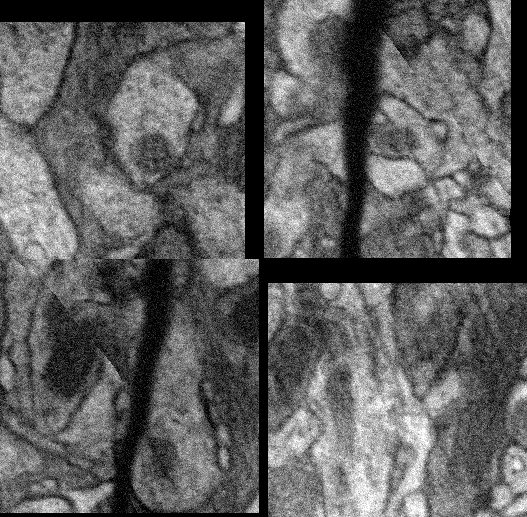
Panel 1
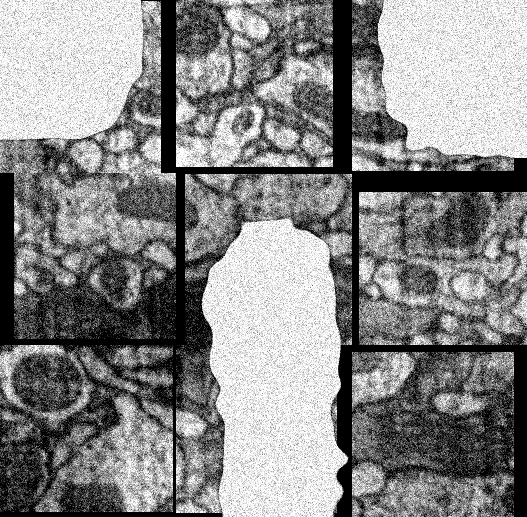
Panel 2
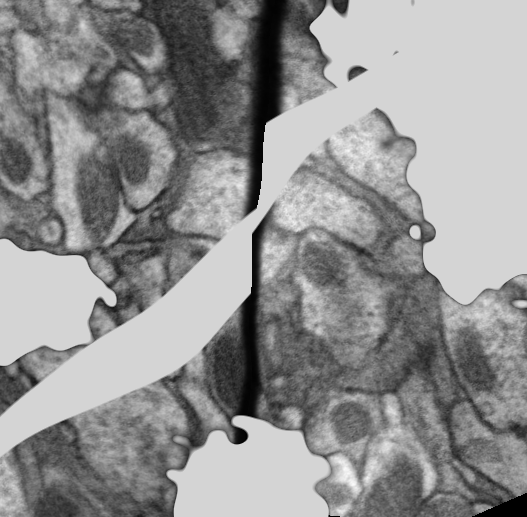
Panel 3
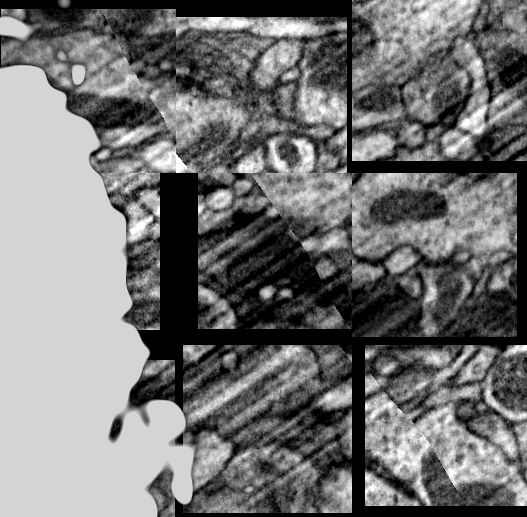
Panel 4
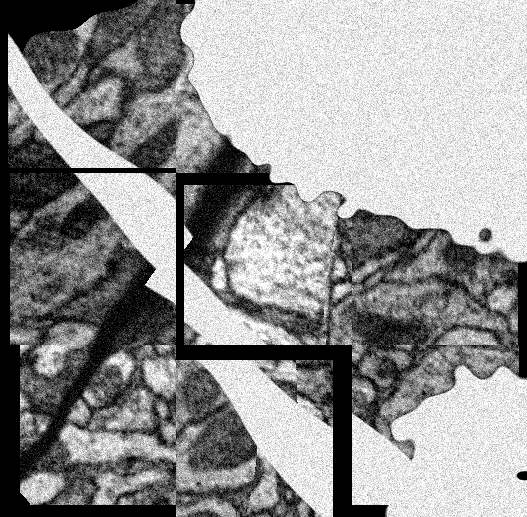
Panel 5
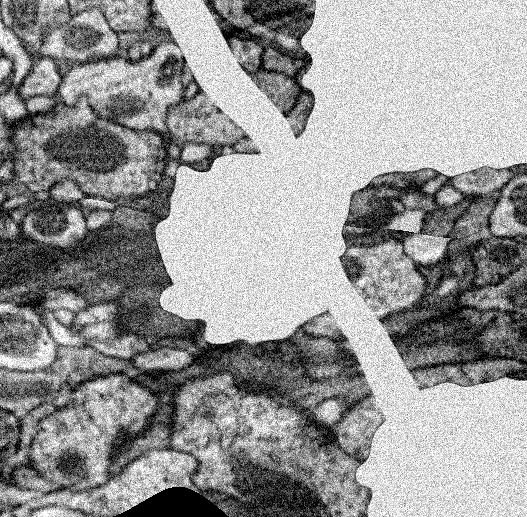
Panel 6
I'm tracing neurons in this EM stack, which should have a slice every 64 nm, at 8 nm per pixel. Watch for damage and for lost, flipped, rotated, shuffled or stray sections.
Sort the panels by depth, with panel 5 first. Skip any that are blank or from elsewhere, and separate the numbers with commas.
5, 3, 1, 6, 2, 4

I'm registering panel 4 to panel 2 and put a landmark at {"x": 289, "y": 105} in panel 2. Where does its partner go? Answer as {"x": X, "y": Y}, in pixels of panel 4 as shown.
{"x": 244, "y": 138}

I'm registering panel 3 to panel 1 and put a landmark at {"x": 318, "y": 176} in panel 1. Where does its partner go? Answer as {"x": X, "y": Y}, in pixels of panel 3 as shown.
{"x": 49, "y": 28}

